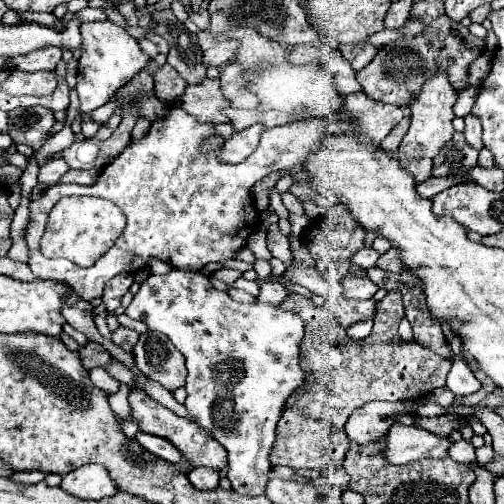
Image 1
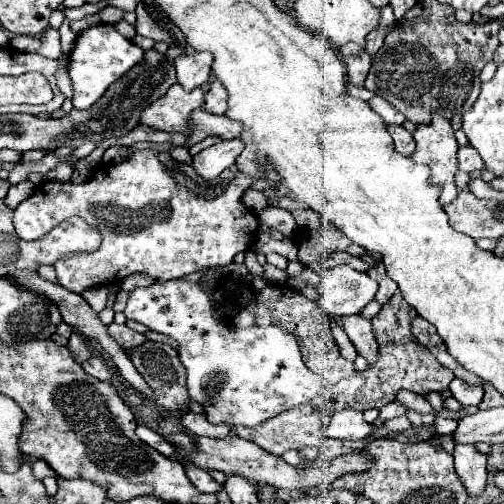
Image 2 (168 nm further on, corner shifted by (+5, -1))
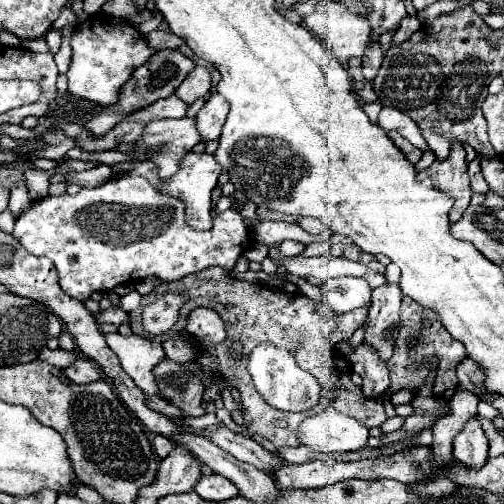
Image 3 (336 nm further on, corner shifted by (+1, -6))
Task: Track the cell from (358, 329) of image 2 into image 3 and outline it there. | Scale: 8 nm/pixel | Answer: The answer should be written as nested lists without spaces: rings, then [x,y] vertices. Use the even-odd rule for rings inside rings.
[[[365,342],[353,350],[349,356],[353,372],[363,378],[363,390],[367,396],[379,396],[389,386],[389,370],[387,362],[379,356],[379,352]]]

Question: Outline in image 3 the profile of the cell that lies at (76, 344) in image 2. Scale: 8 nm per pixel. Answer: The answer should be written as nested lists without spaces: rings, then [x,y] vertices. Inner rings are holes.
[[[45,348],[45,350],[41,352],[41,360],[53,362],[53,364],[59,366],[59,368],[67,368],[67,366],[71,366],[71,362],[75,362],[77,358],[79,358],[77,352],[69,352],[69,350],[61,350],[61,348],[57,348],[57,350],[49,350],[49,348]]]

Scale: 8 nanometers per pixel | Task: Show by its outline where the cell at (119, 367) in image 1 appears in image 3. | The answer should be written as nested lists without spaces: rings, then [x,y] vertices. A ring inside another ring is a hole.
[[[79,358],[71,366],[63,368],[63,374],[75,384],[87,384],[87,382],[95,382],[103,378],[103,370],[97,368],[89,358]]]

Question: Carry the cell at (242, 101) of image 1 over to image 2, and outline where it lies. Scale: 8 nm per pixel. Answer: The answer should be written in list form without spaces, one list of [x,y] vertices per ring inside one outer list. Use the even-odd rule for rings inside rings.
[[[219,79],[211,81],[211,89],[205,93],[205,103],[201,105],[201,109],[213,115],[223,115],[227,111],[227,91]]]

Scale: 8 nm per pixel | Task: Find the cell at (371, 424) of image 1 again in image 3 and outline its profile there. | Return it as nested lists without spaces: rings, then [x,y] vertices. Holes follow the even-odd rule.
[[[325,408],[301,424],[301,442],[317,452],[351,452],[367,446],[369,430],[355,418]]]

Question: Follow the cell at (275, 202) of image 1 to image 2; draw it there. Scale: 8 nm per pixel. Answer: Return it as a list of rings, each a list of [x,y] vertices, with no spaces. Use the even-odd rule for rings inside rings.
[[[265,207],[259,215],[259,223],[265,225],[267,229],[275,229],[279,233],[283,233],[283,237],[291,237],[295,231],[295,219],[289,211],[279,209],[279,207]]]

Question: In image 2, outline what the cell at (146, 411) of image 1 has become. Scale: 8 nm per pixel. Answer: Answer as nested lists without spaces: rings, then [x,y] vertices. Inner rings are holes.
[[[193,435],[197,451],[185,461],[185,463],[193,463],[201,469],[219,469],[225,475],[245,475],[247,479],[253,479],[253,483],[259,485],[273,485],[279,489],[303,489],[303,487],[319,487],[319,485],[329,485],[337,479],[341,479],[341,475],[349,475],[349,473],[357,473],[357,471],[369,471],[369,467],[373,467],[373,459],[369,459],[369,455],[361,453],[361,451],[353,451],[335,459],[313,459],[313,461],[305,461],[299,467],[293,467],[289,463],[283,461],[283,457],[275,457],[269,455],[267,451],[261,451],[261,447],[257,447],[253,441],[245,441],[239,439],[237,435],[227,437],[227,439],[207,439],[207,437],[197,437]]]

